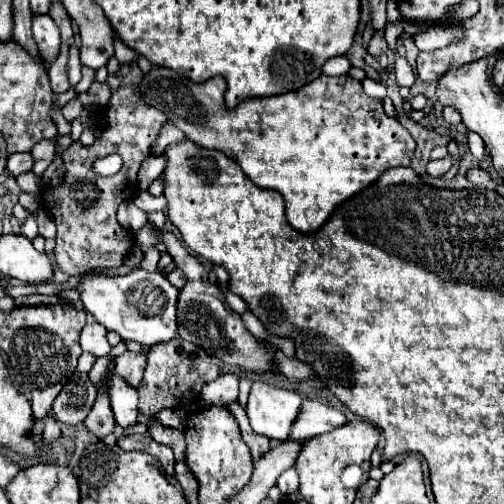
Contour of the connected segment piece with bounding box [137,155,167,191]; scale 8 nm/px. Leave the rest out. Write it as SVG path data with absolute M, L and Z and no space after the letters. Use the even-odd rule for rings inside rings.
M149 155L149 157L143 161L143 165L141 165L141 169L139 169L139 175L137 175L137 179L139 179L139 189L145 191L145 189L149 187L149 181L157 179L157 177L163 173L165 165L167 165L165 155Z

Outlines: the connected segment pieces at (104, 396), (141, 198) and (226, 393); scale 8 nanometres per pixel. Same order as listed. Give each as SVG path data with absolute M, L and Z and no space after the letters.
M107 385L99 387L97 399L85 419L85 429L89 433L93 433L95 437L105 437L109 433L113 433L115 429L115 421L113 421L113 411L111 411L111 403L109 403L109 391Z
M137 193L133 199L143 211L163 211L167 207L165 197L149 197L147 193Z
M219 375L215 381L205 385L199 395L199 403L203 407L227 407L229 403L237 401L239 395L239 377L237 375Z

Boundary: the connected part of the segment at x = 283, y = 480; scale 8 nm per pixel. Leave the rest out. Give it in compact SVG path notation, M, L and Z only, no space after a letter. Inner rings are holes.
M291 467L291 469L287 469L287 471L283 471L283 473L279 475L277 487L281 489L283 495L289 495L289 493L295 493L295 491L297 491L297 487L299 487L299 477L297 477L295 467Z

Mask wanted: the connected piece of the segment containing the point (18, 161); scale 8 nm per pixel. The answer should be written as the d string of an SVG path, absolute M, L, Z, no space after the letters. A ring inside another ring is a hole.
M13 153L7 161L7 171L11 177L27 173L33 169L33 155L31 153Z

